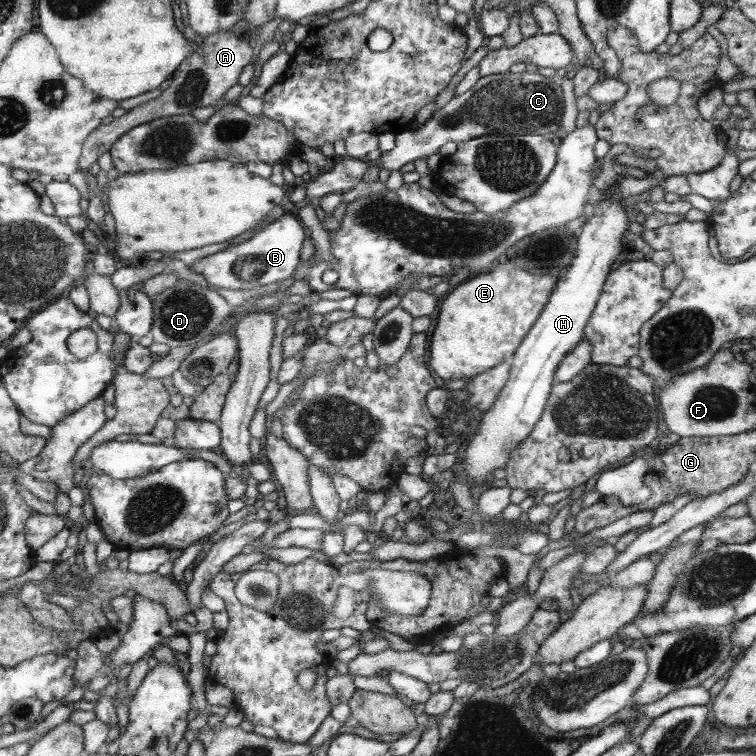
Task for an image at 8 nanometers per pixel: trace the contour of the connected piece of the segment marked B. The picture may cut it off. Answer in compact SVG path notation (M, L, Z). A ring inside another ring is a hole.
M282 215L268 226L252 236L249 241L238 245L230 245L221 251L196 260L190 269L202 274L208 286L229 288L232 290L248 290L264 284L283 281L290 278L300 264L300 248L308 239L299 217L295 215Z

